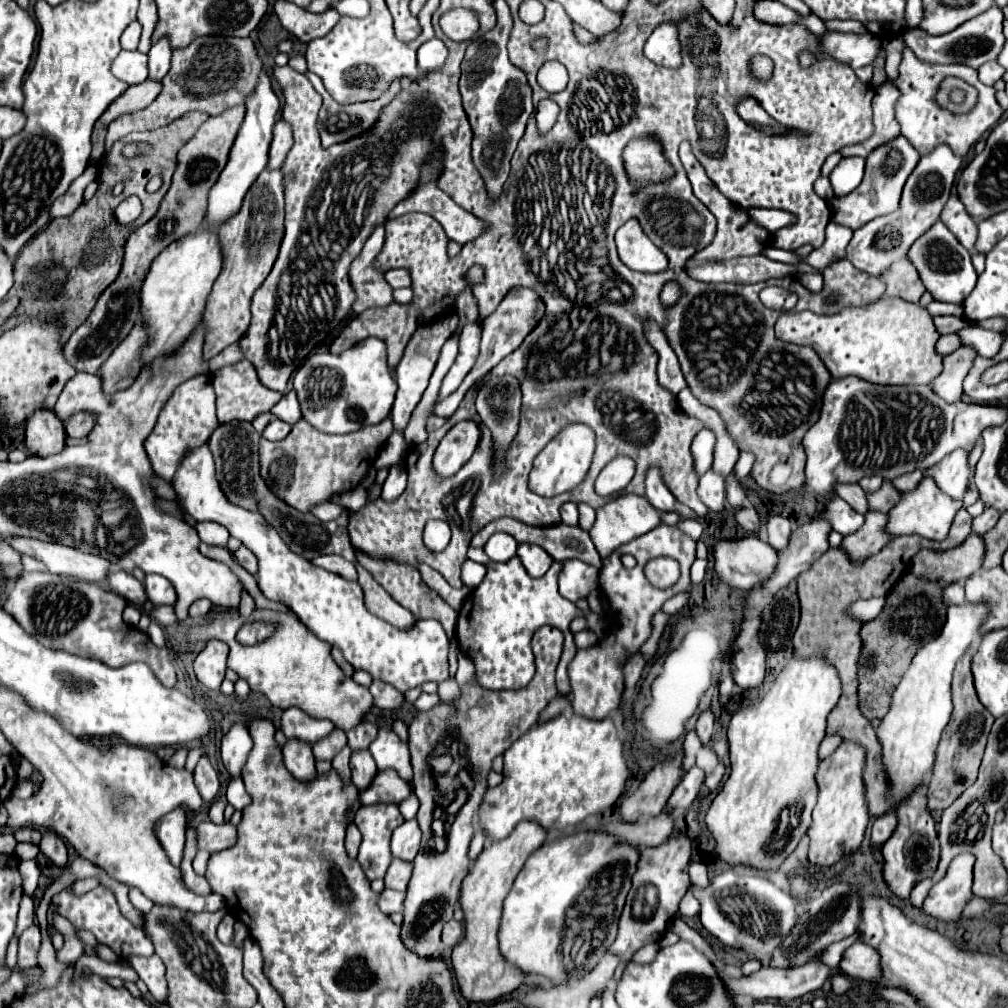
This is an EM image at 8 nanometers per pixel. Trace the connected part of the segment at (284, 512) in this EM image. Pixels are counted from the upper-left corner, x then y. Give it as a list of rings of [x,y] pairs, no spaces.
[[[233,420],[231,424],[221,424],[213,434],[211,440],[207,440],[209,450],[213,452],[215,466],[217,466],[217,480],[221,484],[221,490],[225,492],[227,500],[243,506],[247,510],[261,512],[281,534],[281,538],[291,546],[293,552],[303,554],[307,560],[313,560],[319,554],[339,554],[349,562],[355,562],[353,546],[347,534],[347,518],[349,510],[343,510],[337,520],[331,522],[319,522],[313,514],[299,512],[291,506],[287,506],[283,500],[279,500],[265,484],[265,480],[259,476],[259,438],[261,434],[251,426],[251,422],[239,422]]]

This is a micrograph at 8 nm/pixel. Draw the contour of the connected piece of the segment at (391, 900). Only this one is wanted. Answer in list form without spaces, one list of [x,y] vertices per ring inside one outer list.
[[[385,888],[379,894],[379,910],[383,910],[385,914],[401,912],[403,910],[403,900],[405,900],[405,892],[397,892],[397,890]]]

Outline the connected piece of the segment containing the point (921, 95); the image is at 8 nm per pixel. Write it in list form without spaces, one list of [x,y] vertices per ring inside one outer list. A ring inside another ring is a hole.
[[[905,48],[903,52],[903,60],[899,64],[899,76],[895,80],[885,78],[883,84],[891,84],[895,88],[899,88],[901,96],[895,104],[895,118],[899,120],[901,126],[901,134],[921,152],[933,152],[939,144],[947,144],[951,146],[951,150],[957,156],[965,156],[969,152],[969,148],[989,130],[993,128],[995,122],[999,122],[999,118],[1003,116],[1001,106],[995,100],[995,88],[985,86],[983,82],[979,82],[977,78],[977,70],[963,66],[963,64],[925,64],[921,60],[915,58],[915,54]],[[947,76],[961,76],[965,82],[969,82],[971,86],[977,88],[979,98],[975,104],[975,112],[967,112],[965,116],[955,116],[953,112],[941,110],[941,106],[935,102],[935,94],[939,90],[939,84],[943,78]]]

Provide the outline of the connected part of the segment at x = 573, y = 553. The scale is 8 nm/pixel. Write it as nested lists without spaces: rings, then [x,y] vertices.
[[[495,520],[489,522],[484,528],[482,528],[477,534],[473,536],[470,545],[475,548],[483,548],[485,542],[489,540],[489,536],[495,534],[495,532],[511,532],[511,536],[517,540],[517,542],[531,542],[531,544],[537,544],[541,546],[543,550],[547,550],[555,560],[571,560],[571,558],[577,558],[577,560],[583,560],[583,562],[591,562],[595,564],[597,568],[601,566],[601,558],[599,558],[599,552],[595,550],[589,534],[577,526],[565,526],[565,524],[557,524],[557,526],[543,526],[543,528],[535,528],[535,526],[527,526],[523,522],[517,522],[517,520]]]

